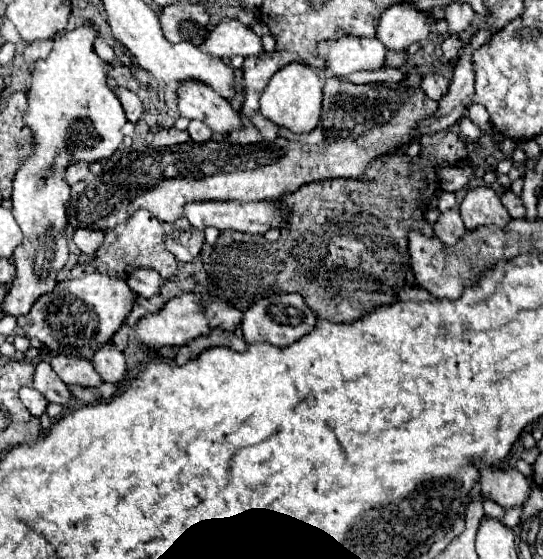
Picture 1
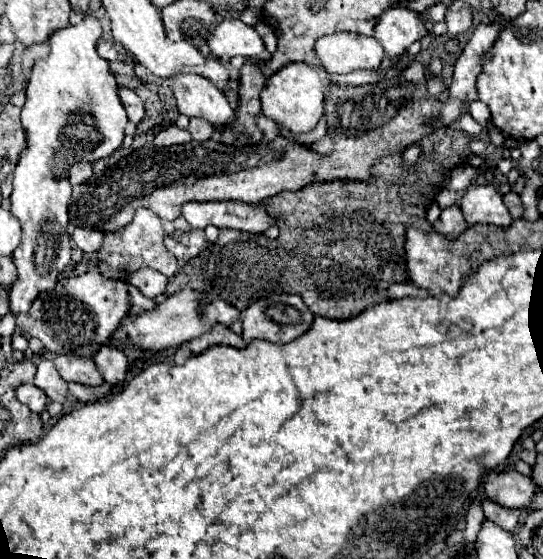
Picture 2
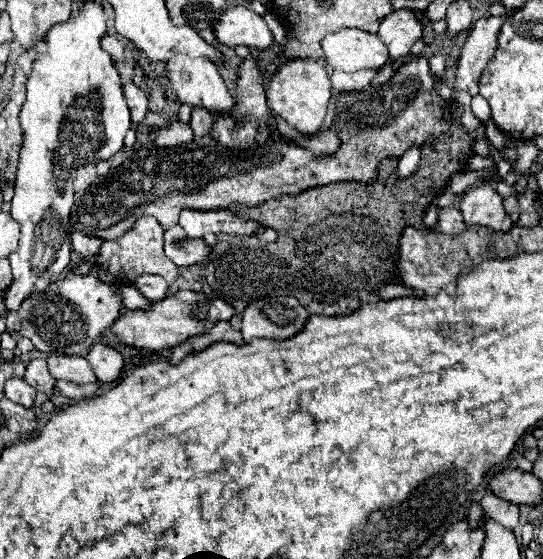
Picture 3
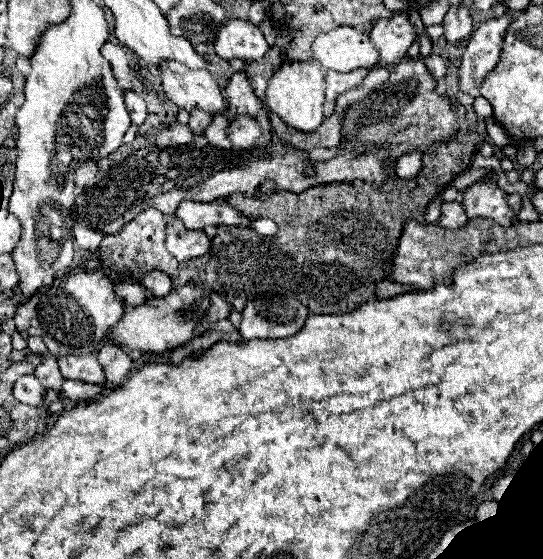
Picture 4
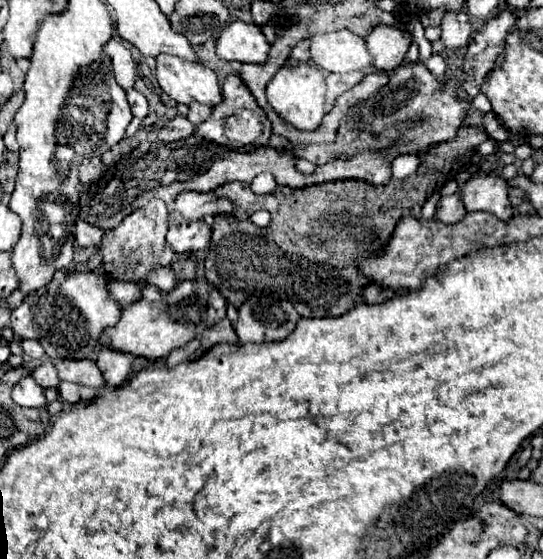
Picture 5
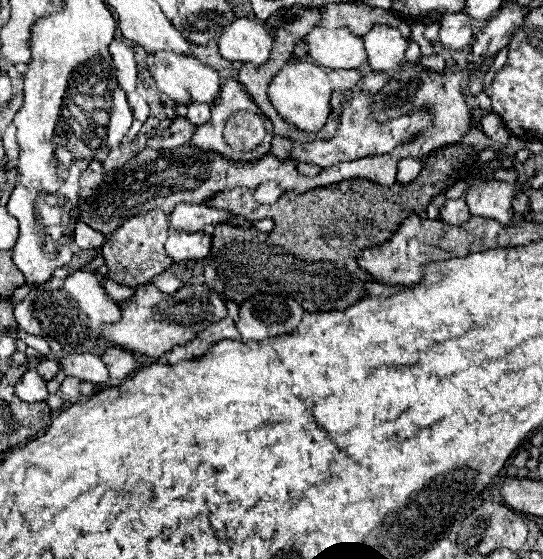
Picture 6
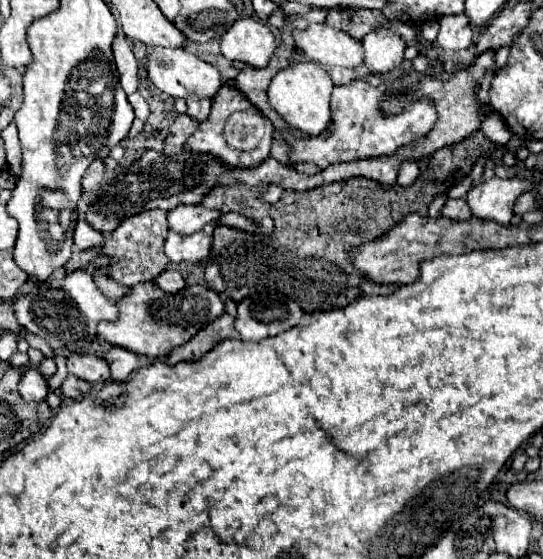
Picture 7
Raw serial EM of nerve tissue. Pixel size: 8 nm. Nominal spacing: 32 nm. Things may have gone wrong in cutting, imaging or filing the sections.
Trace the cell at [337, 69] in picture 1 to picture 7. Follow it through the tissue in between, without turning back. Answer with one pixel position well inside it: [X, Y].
[334, 48]

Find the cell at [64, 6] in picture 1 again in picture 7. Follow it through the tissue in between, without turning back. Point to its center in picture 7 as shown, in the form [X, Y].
[34, 1]

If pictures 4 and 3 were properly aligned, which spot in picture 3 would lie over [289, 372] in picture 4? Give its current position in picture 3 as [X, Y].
[288, 371]

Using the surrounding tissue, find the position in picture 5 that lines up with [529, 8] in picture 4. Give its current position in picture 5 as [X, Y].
[528, 9]

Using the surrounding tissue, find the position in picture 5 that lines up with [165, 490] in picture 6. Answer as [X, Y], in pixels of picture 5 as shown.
[157, 495]

